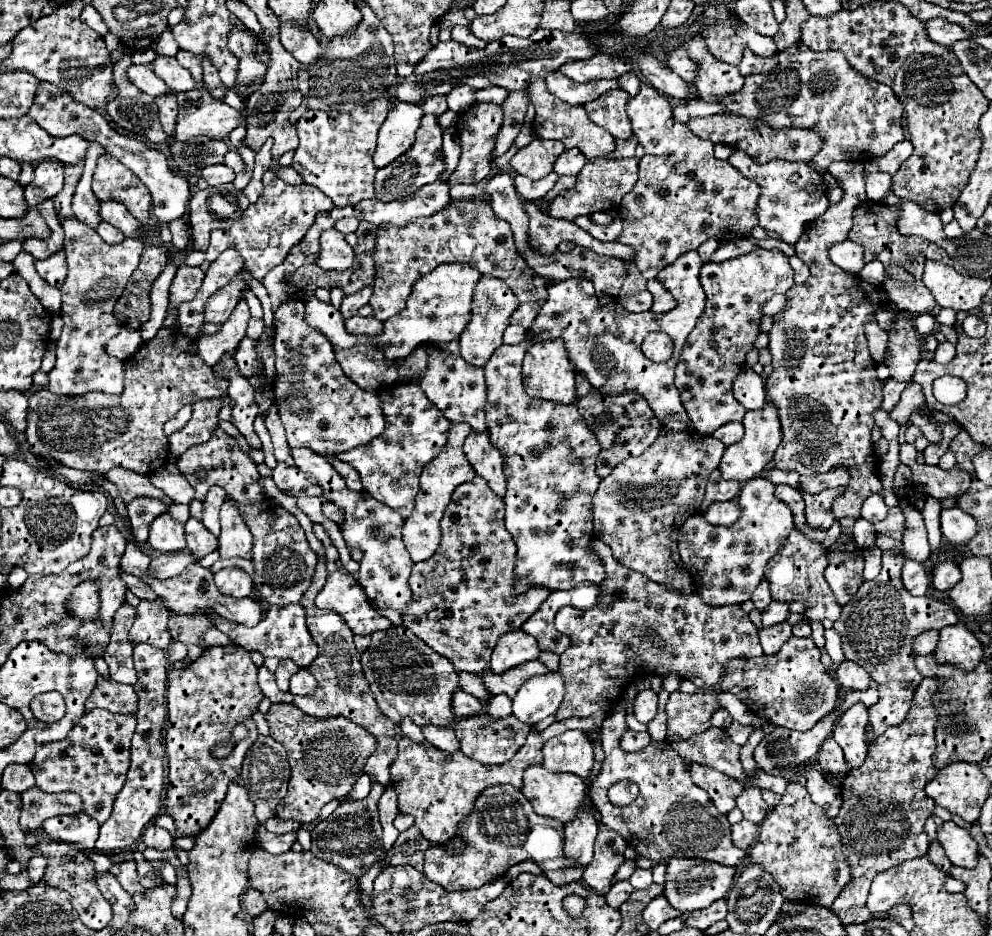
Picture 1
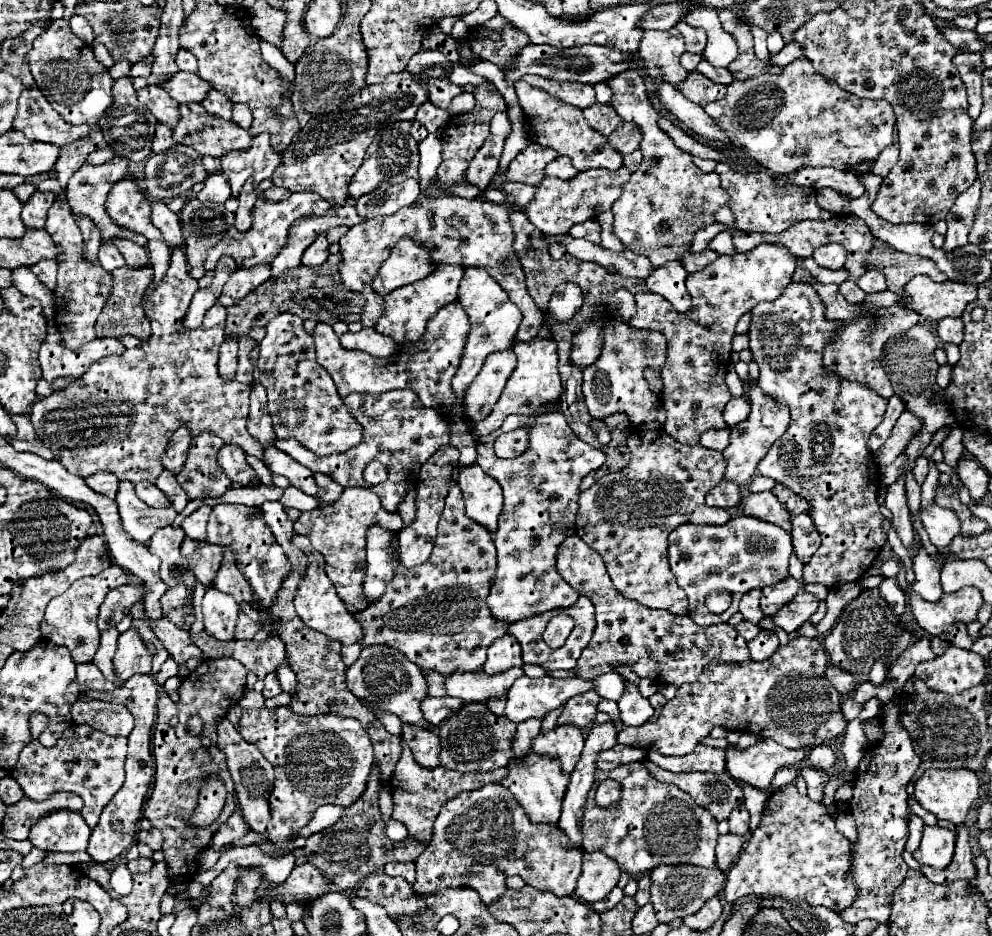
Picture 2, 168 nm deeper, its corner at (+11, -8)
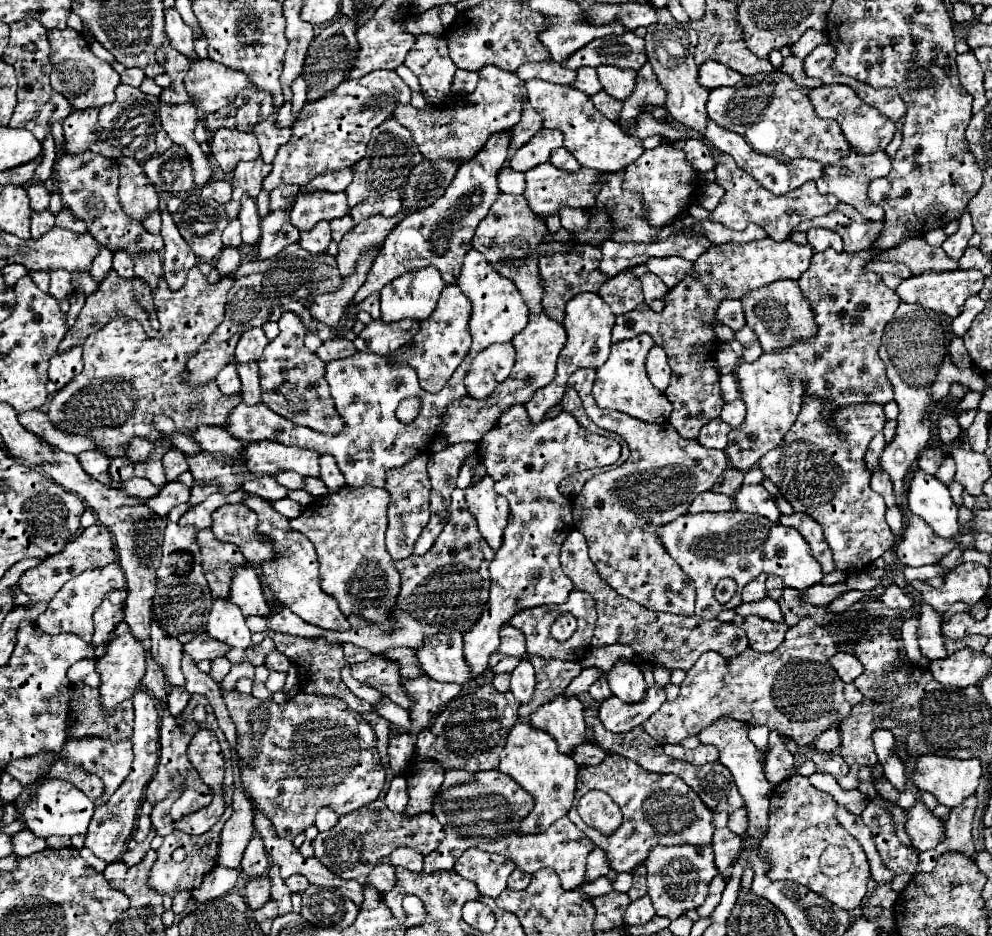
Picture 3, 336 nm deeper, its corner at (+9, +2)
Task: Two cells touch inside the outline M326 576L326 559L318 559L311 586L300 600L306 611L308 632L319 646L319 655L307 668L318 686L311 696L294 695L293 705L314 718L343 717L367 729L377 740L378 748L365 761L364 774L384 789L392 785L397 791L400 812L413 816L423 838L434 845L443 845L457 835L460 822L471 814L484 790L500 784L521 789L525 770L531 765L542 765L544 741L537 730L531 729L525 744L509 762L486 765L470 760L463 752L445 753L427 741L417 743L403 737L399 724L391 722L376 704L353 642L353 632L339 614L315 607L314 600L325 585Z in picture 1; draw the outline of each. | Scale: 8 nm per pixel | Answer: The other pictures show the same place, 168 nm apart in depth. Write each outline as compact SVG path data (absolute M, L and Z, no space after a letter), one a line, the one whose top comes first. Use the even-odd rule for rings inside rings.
M318 559L315 573L312 573L311 586L307 589L300 600L306 611L306 623L313 641L319 646L319 655L311 661L307 668L317 680L315 694L311 696L294 695L293 705L300 708L304 714L314 718L327 719L331 717L343 717L367 729L377 740L378 748L369 755L364 764L364 774L370 776L375 784L387 789L391 783L389 767L397 756L398 745L401 738L401 727L391 722L382 714L376 704L373 693L365 673L361 667L360 654L353 642L353 632L344 623L343 618L333 611L324 611L315 607L315 598L327 576L326 559Z
M531 729L525 744L509 762L486 765L470 760L463 752L445 753L427 741L417 743L404 737L401 738L397 756L389 767L390 785L397 791L400 812L413 816L414 825L423 838L440 846L457 835L460 822L471 814L472 807L484 790L500 784L521 789L525 770L531 765L542 765L543 745L540 733Z

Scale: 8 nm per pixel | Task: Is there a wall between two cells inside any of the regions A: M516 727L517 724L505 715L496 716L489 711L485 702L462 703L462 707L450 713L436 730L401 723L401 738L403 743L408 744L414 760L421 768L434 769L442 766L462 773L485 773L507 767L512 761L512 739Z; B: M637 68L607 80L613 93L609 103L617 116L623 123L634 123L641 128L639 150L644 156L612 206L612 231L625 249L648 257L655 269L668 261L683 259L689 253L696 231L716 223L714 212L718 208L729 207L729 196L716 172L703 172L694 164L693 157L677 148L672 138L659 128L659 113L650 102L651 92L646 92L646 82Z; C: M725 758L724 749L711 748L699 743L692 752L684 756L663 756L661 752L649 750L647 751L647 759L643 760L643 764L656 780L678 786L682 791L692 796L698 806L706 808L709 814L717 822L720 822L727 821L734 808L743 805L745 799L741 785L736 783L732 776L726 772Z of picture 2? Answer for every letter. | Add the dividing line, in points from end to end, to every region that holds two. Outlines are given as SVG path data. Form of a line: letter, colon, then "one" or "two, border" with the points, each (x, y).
A: two, border (436, 730), (440, 747), (438, 754), (439, 765)
B: one
C: two, border (647, 759), (673, 772), (725, 772)

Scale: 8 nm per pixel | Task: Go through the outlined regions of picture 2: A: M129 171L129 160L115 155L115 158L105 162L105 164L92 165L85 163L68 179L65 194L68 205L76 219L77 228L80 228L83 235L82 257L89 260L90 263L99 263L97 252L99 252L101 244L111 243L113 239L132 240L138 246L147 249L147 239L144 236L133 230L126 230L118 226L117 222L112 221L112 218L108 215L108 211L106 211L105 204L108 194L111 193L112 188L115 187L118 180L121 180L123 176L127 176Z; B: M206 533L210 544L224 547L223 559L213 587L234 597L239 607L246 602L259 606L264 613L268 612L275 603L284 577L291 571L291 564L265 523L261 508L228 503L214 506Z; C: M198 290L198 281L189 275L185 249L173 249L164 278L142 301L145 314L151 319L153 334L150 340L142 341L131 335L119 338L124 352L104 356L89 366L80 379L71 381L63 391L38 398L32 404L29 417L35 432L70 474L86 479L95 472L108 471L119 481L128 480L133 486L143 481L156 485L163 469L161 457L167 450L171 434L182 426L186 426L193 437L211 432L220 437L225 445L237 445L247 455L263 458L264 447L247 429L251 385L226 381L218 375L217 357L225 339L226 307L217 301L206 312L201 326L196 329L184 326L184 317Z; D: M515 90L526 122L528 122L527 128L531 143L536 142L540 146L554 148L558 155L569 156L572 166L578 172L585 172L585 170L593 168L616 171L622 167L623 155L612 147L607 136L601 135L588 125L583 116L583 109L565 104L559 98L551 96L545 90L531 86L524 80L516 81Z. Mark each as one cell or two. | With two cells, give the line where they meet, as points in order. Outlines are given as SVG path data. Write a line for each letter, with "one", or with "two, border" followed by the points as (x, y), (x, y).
A: two, border (75, 217), (85, 215), (97, 228), (101, 243)
B: two, border (224, 547), (226, 546), (231, 549), (235, 564), (247, 579), (251, 588), (254, 603)
C: one
D: one

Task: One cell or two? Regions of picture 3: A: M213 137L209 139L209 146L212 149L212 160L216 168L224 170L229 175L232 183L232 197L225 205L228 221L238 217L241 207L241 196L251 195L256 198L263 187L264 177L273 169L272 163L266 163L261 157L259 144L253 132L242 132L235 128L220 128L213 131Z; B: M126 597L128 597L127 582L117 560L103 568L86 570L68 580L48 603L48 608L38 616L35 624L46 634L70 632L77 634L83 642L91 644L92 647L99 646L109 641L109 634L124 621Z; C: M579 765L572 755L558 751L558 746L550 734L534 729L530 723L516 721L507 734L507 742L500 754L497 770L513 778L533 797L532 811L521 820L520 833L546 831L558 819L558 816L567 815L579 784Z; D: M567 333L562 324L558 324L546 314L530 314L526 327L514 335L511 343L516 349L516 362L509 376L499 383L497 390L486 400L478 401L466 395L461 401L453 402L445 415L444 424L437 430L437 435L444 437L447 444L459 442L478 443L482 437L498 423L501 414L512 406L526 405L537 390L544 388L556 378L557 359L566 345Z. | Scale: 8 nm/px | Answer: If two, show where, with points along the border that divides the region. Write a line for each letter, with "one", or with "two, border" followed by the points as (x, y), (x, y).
A: two, border (260, 157), (240, 160), (229, 175)
B: two, border (126, 589), (111, 589), (101, 599), (92, 615), (93, 631), (91, 643)
C: one
D: one

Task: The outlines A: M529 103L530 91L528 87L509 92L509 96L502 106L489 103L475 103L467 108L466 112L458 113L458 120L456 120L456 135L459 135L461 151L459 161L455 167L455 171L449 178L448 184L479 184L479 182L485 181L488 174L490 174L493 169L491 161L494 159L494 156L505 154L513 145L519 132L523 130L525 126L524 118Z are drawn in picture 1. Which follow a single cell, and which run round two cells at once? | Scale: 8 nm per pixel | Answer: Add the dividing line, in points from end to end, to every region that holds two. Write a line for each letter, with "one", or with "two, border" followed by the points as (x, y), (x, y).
A: two, border (501, 106), (503, 118), (502, 124), (495, 136), (494, 149), (491, 152), (494, 155)

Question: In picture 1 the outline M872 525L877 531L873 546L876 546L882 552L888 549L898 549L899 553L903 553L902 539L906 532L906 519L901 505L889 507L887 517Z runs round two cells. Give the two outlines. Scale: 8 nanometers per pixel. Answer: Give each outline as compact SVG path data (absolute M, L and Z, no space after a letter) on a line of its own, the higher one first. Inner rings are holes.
M902 506L889 507L887 517L881 521L876 521L872 524L877 533L884 534L893 538L893 540L903 539L906 532L906 519L902 510Z
M877 533L876 540L873 546L876 546L880 550L887 551L888 549L899 550L899 553L903 553L903 543L900 540L893 540L893 538L889 538L889 536L885 536L884 534Z

